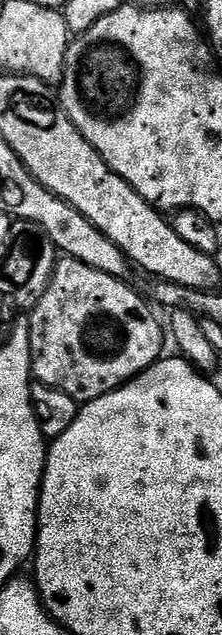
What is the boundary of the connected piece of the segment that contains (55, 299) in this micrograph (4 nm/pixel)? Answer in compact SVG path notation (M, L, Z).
M62 258L55 263L50 283L37 297L28 321L30 370L37 383L52 386L79 402L89 402L121 388L125 381L158 363L163 355L163 325L161 328L150 313L151 305L145 299L142 301L126 283L125 279L92 270L92 266L84 266L79 260Z

